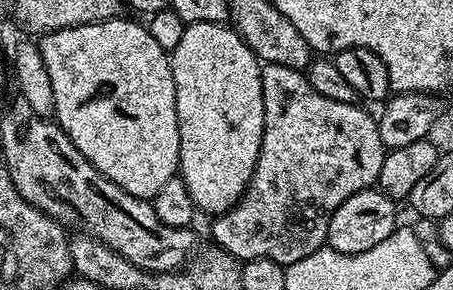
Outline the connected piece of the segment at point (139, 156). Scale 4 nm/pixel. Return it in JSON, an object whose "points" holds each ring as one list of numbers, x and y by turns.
{"points":[[115,18,113,20,101,20,95,24,77,24,75,28,60,28,55,32,47,32,41,37,40,51,44,60,44,66,48,70,48,78,52,80,52,94,54,95,54,116,56,122,68,134,68,138,88,158,100,174,104,174,110,183,120,186,128,194,138,196,141,200,150,200,173,176,179,175,180,169,180,126,176,114,176,86,172,78,172,66,170,57,166,51,159,46,156,38,152,38,149,27,145,23,137,24,134,20,127,18]]}

